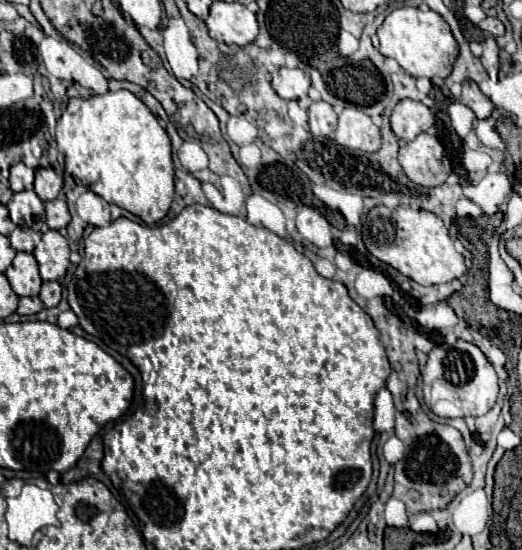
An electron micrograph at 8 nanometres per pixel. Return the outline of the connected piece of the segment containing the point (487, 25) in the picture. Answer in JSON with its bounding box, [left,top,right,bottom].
[478,18,504,38]

